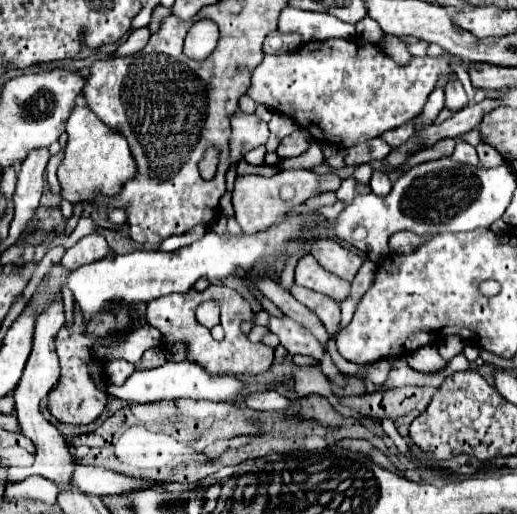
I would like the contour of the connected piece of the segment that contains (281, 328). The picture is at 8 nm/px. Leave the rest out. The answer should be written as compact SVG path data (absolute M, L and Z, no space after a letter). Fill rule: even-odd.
M287 316L282 318L270 317L268 321L268 331L262 337L264 345L270 345L272 349L276 349L280 343L286 347L286 359L292 359L292 355L304 355L304 357L312 357L314 361L322 359L324 349L322 345L316 341L316 337L304 327ZM278 337L280 341L278 341Z

